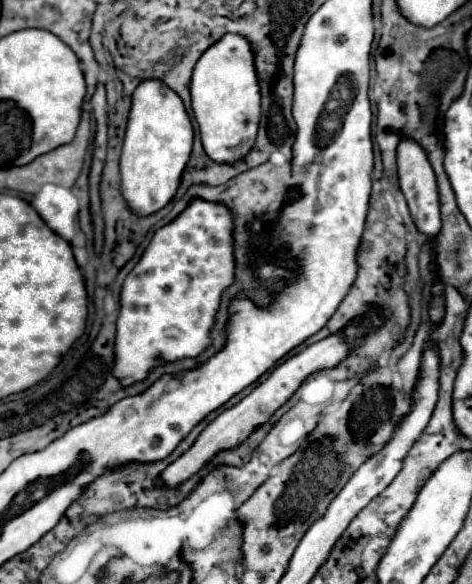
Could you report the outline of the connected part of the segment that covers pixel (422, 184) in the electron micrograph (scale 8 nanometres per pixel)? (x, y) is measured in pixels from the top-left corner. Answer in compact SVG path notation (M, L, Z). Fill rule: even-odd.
M400 134L400 144L398 144L398 178L400 178L400 190L406 196L410 214L418 230L426 236L436 236L440 232L440 202L438 202L438 186L434 178L434 170L428 162L428 156L424 154L424 148L418 142L412 142L412 138L404 138Z

